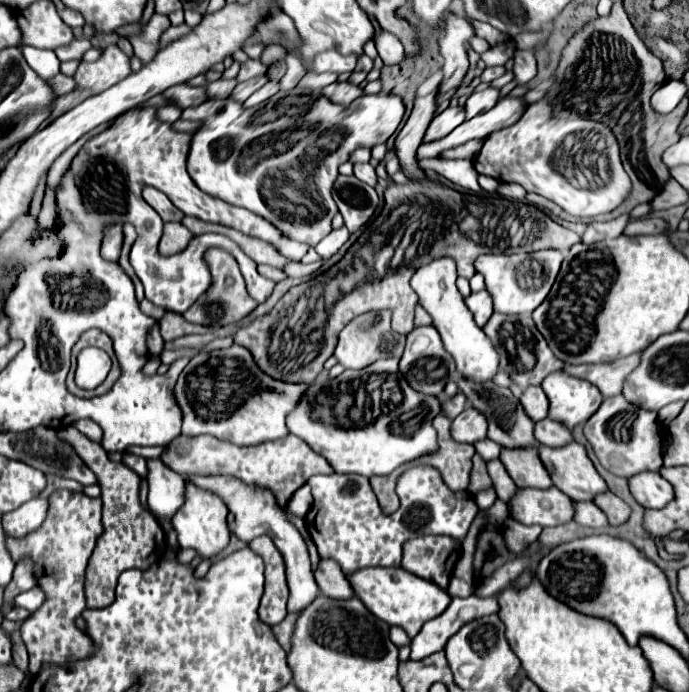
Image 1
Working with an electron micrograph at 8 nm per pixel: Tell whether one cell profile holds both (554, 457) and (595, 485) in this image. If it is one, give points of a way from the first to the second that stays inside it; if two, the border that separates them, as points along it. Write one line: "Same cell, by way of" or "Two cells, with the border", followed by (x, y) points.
Same cell, by way of (576, 464)

